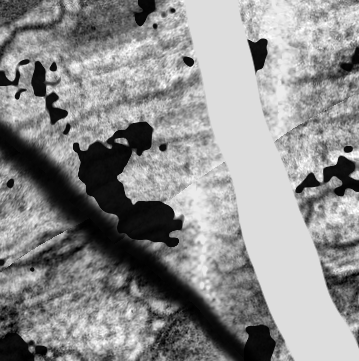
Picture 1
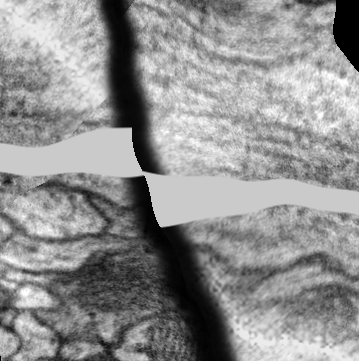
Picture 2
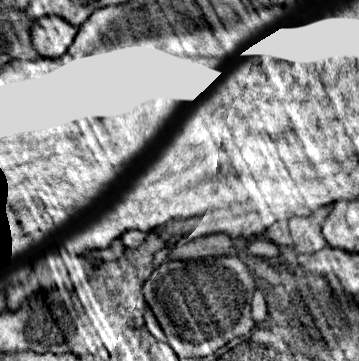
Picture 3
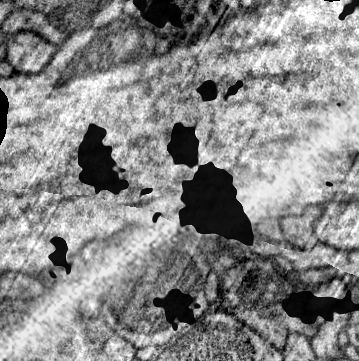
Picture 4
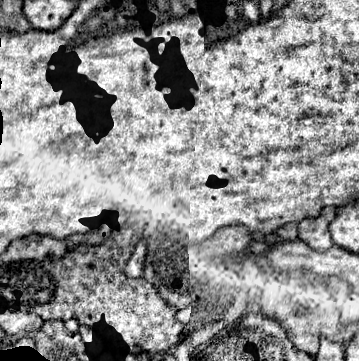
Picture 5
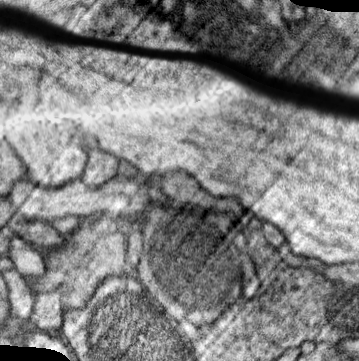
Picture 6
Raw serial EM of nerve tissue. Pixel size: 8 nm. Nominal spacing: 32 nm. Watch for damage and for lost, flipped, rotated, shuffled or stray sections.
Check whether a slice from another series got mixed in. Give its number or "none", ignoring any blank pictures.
none

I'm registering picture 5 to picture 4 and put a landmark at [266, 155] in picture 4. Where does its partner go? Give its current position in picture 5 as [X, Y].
[271, 162]

